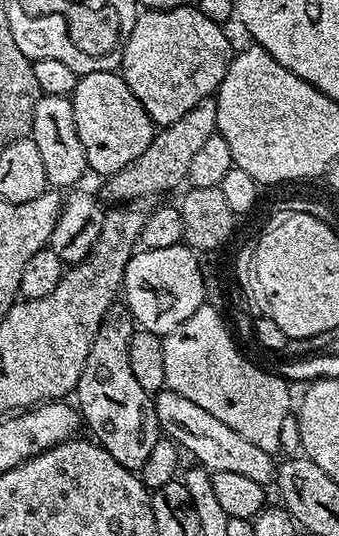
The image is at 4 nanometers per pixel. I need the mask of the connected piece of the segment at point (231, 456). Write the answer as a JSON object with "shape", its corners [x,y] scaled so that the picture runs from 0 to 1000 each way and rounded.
{"shape":[[[490,724],[454,737],[457,767],[469,785],[469,800],[490,815],[516,825],[528,836],[549,838],[575,853],[572,860],[614,881],[702,881],[711,888],[735,888],[735,896],[796,901],[811,888],[814,856],[794,843],[758,836],[723,813],[687,806],[676,791],[640,784],[619,769],[605,769],[569,746],[546,746],[522,731]]]}

